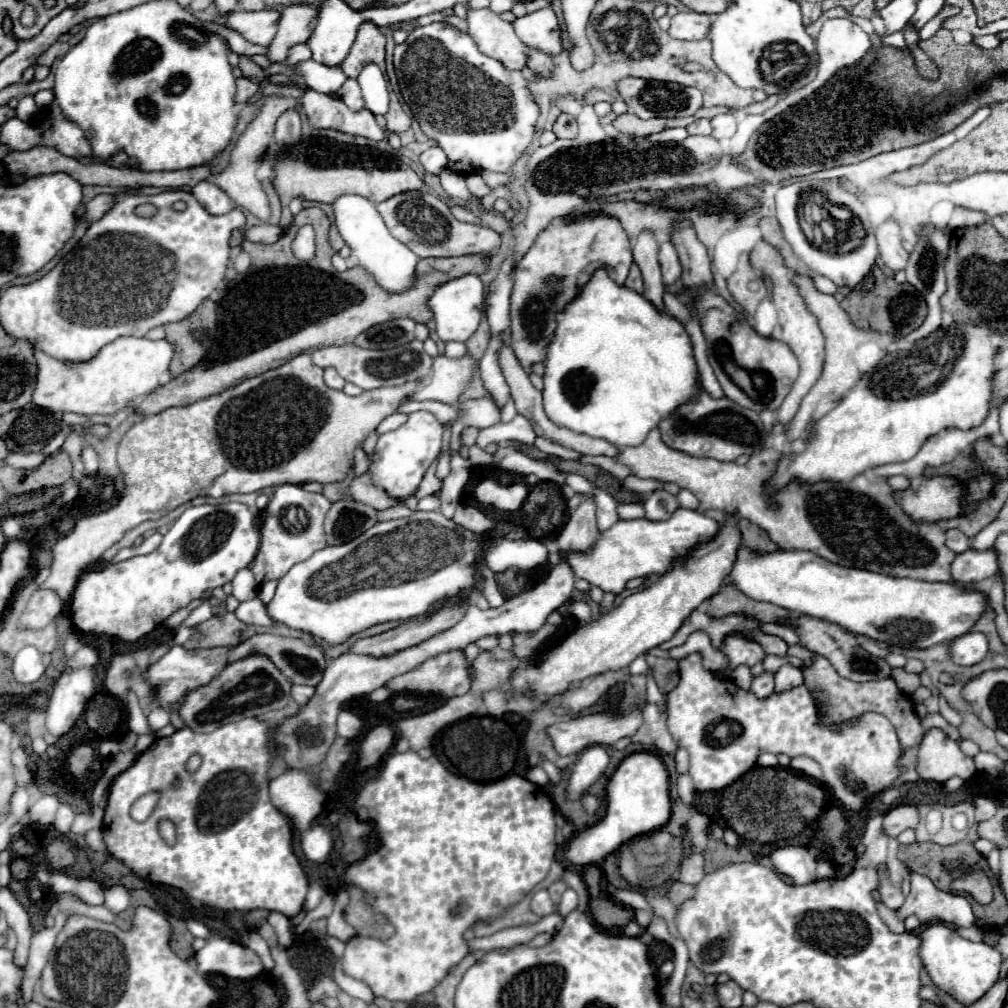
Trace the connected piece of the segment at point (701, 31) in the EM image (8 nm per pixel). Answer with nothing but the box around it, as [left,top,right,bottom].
[668,11,712,41]

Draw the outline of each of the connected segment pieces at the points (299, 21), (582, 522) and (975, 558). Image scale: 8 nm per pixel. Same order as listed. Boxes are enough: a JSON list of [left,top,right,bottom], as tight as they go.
[[266,5,316,63],[556,493,598,551],[950,549,1000,583]]

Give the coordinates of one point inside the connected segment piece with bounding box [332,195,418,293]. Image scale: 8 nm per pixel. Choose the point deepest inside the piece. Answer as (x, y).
(392, 264)

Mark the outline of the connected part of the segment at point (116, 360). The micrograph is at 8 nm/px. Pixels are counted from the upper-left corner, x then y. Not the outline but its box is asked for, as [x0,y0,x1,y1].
[32,337,174,415]

